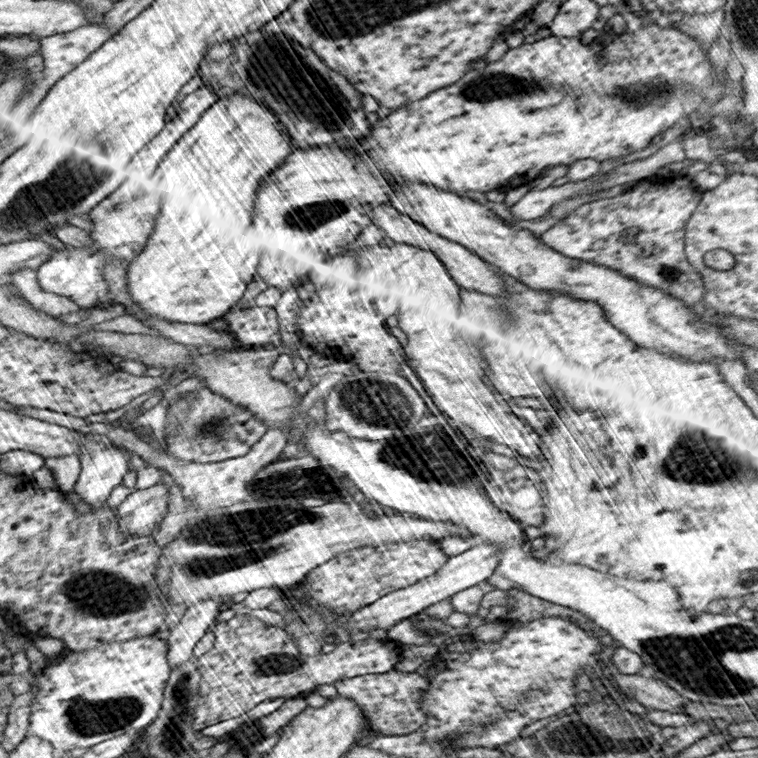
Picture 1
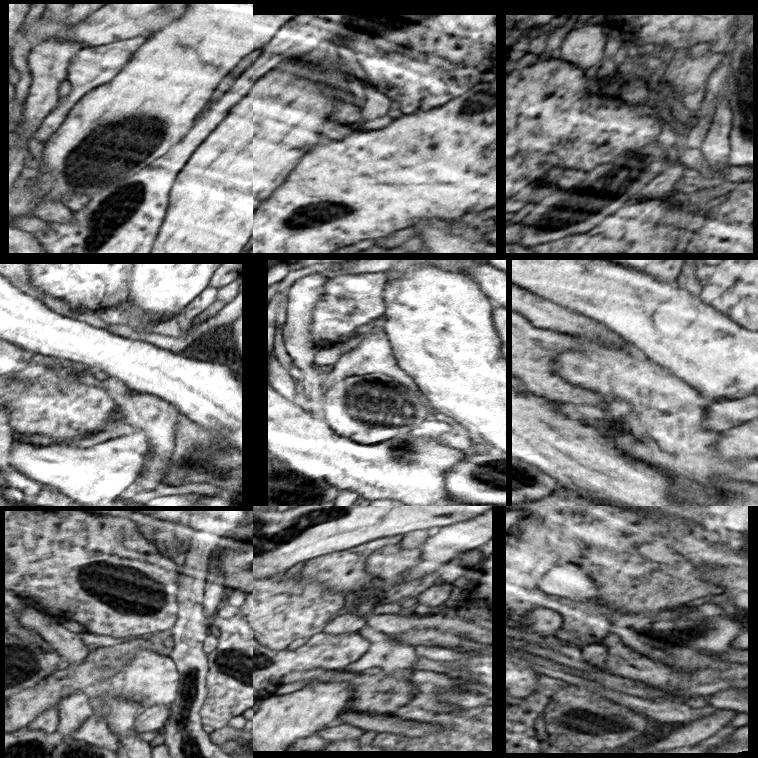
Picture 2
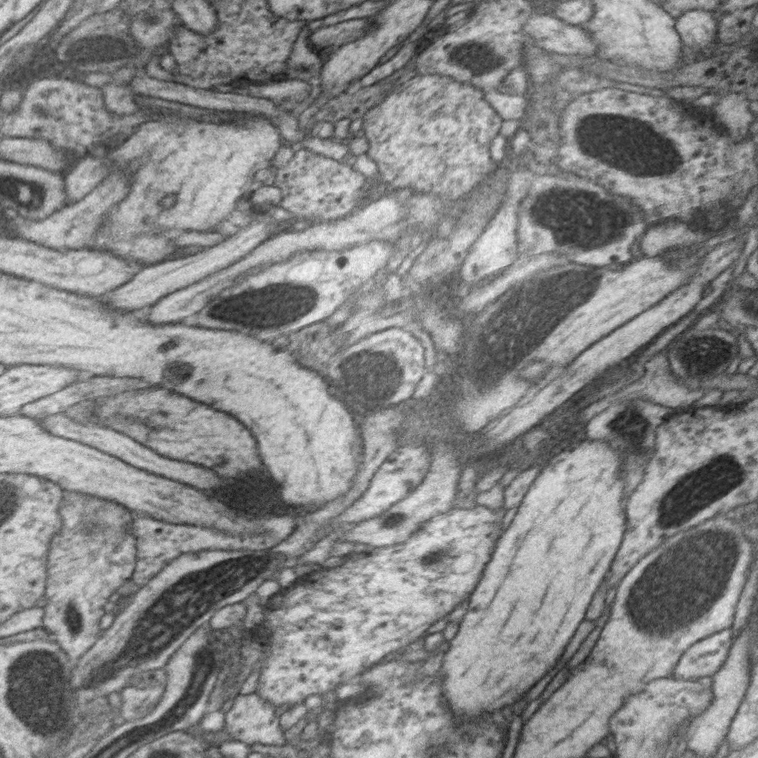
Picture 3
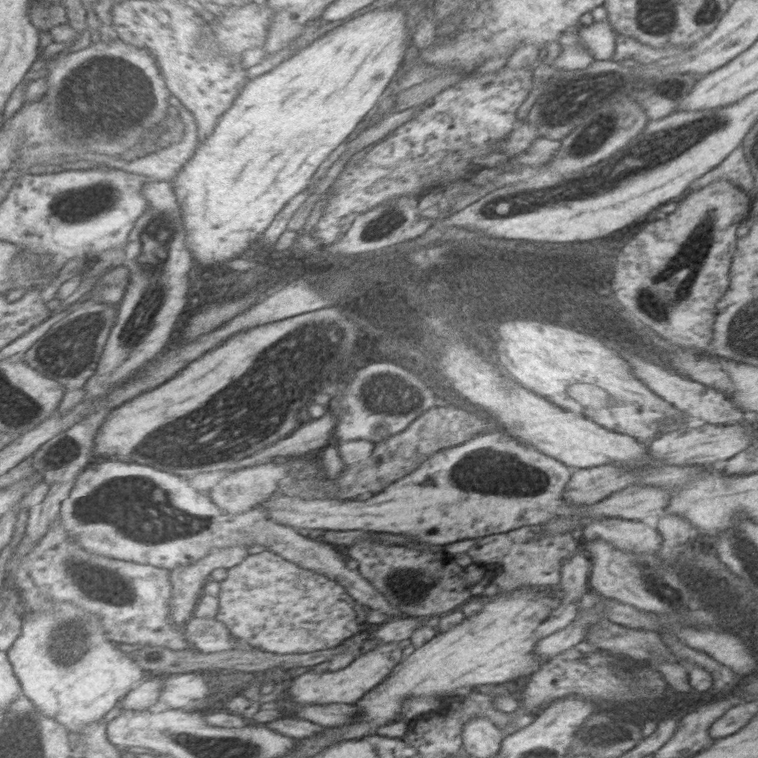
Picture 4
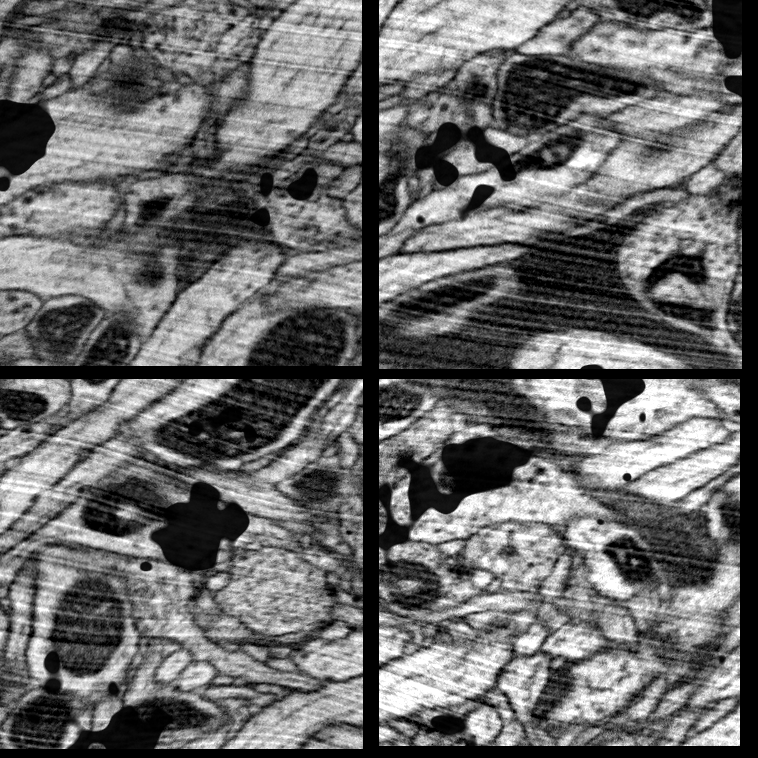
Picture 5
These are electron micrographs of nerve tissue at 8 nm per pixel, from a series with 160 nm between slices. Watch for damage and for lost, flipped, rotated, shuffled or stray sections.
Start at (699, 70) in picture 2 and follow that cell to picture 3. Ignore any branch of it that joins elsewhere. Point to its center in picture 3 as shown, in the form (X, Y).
(138, 702)

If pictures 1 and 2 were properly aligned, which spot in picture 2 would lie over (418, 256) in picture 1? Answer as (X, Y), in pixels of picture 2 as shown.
(434, 264)

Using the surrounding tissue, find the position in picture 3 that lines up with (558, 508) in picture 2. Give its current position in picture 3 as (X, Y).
(182, 280)

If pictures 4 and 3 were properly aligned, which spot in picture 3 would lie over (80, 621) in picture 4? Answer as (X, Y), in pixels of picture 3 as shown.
(627, 103)

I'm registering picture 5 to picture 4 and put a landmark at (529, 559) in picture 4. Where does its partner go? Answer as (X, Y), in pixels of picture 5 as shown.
(513, 559)

